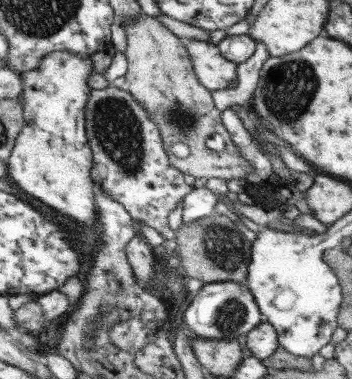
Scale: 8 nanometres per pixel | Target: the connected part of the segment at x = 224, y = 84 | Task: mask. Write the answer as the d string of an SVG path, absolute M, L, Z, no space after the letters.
M194 39L186 44L198 79L211 91L230 88L238 80L239 64L226 58L218 45Z

